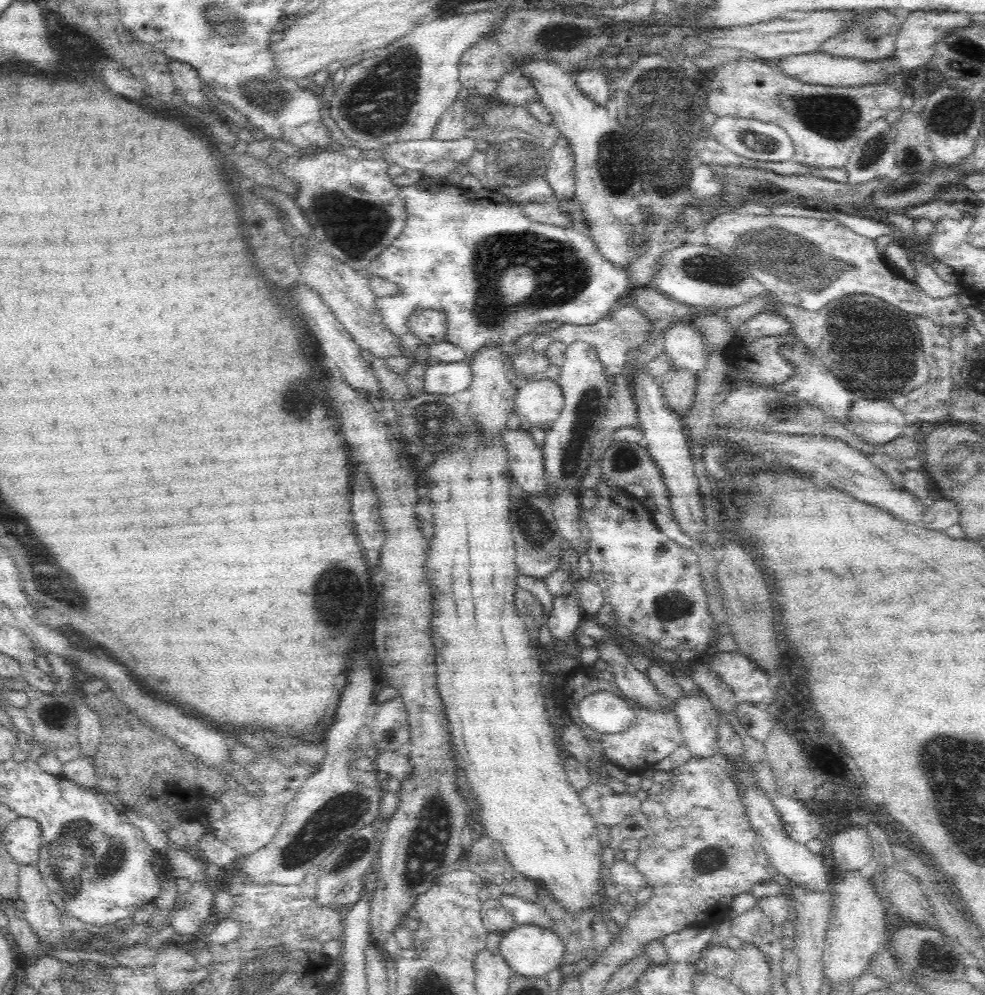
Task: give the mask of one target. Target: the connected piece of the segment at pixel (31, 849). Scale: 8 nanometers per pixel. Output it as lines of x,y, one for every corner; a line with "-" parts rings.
18,818
3,832
5,844
12,860
18,866
37,864
41,845
41,829
36,820

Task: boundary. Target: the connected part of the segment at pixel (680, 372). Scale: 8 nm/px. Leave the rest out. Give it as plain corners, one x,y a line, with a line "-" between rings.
671,368
660,378
665,405
675,414
686,414
696,394
695,374
686,369

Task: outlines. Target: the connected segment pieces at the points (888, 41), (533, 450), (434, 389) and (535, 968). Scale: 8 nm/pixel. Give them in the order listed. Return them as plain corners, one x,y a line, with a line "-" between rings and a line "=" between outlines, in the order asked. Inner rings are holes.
880,9
880,12
874,12
872,16
862,18
860,22
855,22
854,26
850,25
845,31
825,40
821,44
820,51
827,55
846,58
854,57
862,61
884,60
893,55
900,28
901,23
892,12
=
505,429
502,438
509,456
511,476
529,496
541,497
545,490
543,452
536,445
531,433
517,429
=
464,361
440,362
428,366
424,374
422,393
449,395
470,388
472,371
=
535,924
515,925
501,934
499,954
508,963
513,972
526,978
542,978
552,970
560,968
560,961
565,952
563,940
550,928
542,928

